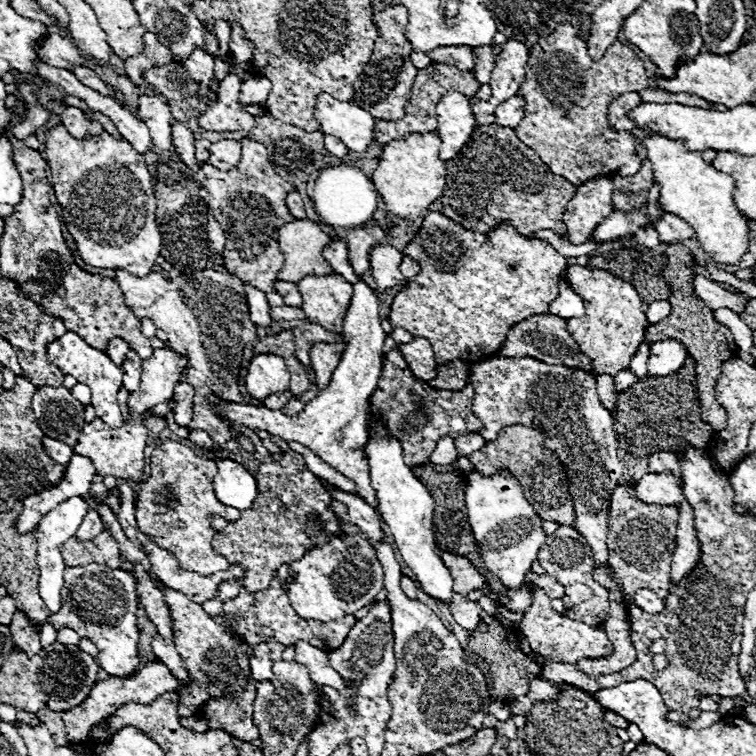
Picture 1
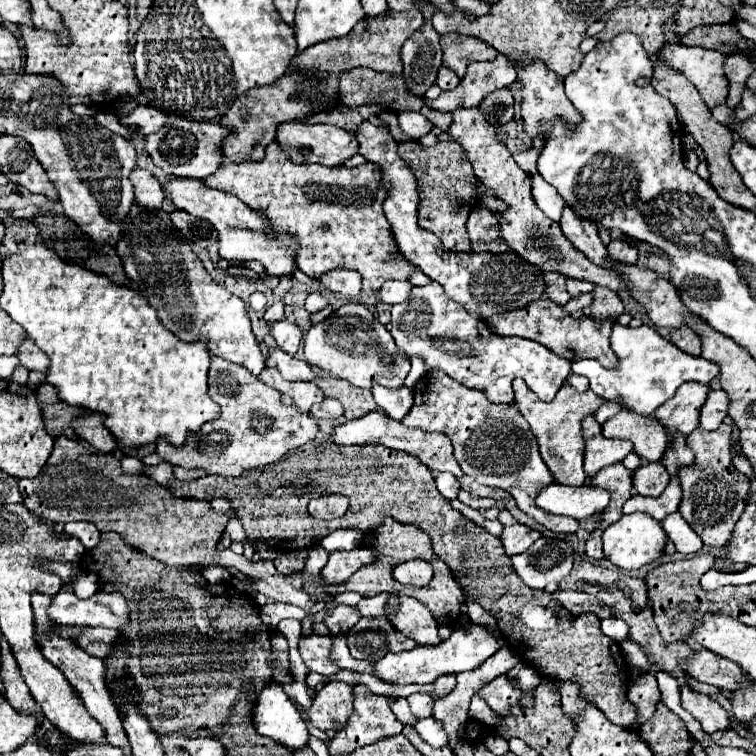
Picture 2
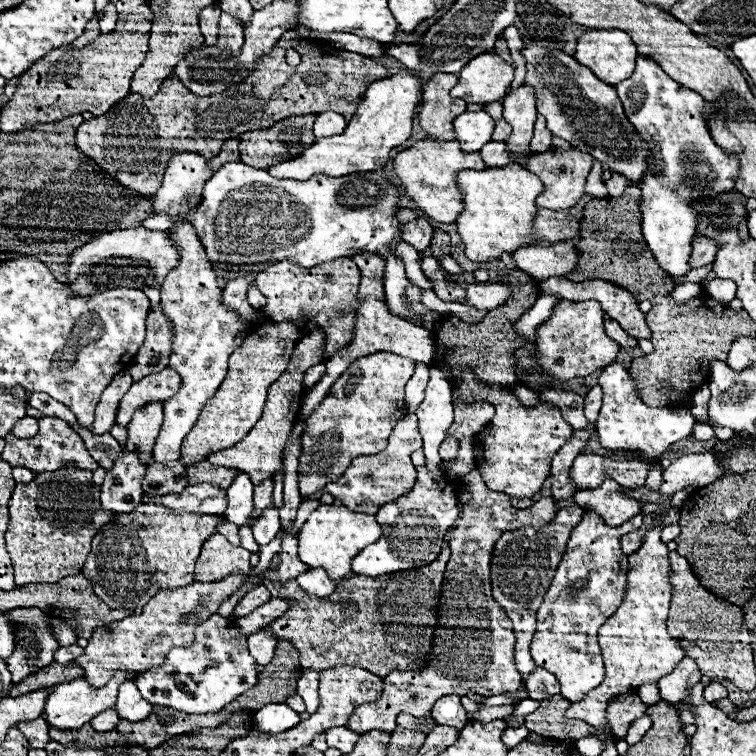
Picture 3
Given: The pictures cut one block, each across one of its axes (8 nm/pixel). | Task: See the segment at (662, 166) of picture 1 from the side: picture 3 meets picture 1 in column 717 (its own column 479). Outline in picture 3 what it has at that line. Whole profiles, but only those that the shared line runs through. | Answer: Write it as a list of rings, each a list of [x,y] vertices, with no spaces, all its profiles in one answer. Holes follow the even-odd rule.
[[[508,164],[504,168],[462,170],[456,176],[456,184],[464,196],[464,210],[456,218],[456,226],[470,260],[488,262],[534,242],[532,216],[536,216],[538,210],[534,200],[544,190],[536,174],[520,164]]]

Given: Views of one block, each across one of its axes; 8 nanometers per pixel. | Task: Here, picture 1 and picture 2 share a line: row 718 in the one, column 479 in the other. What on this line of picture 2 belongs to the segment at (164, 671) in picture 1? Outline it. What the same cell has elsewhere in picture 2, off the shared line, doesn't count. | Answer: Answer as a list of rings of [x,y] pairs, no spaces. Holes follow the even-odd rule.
[[[498,56],[492,62],[472,62],[458,88],[442,92],[442,102],[426,102],[438,112],[454,112],[456,108],[480,106],[484,96],[494,90],[506,88],[516,80],[516,66],[506,58]]]

